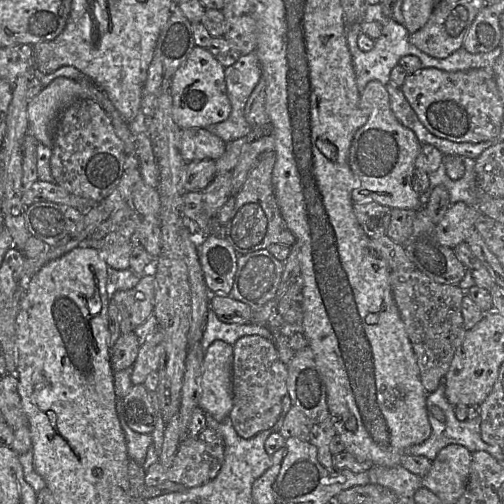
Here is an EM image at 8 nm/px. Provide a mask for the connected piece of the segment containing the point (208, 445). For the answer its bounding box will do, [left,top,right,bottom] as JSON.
[145,427,223,489]

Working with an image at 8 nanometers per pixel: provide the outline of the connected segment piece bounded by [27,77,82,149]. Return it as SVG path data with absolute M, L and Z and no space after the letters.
M59 77L52 81L28 102L28 133L52 149L54 127L60 112L74 101L82 99L81 92L81 85L73 79Z

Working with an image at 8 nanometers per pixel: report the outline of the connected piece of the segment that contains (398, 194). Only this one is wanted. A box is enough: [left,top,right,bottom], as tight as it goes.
[349,80,424,210]

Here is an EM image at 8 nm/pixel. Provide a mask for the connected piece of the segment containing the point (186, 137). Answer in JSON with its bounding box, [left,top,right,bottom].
[180,128,226,162]

